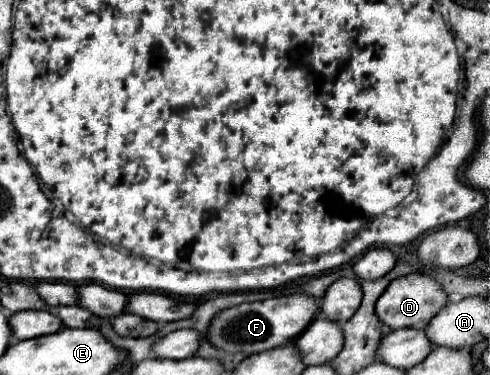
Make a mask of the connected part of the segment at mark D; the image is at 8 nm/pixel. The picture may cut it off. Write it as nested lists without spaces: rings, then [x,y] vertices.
[[[408,274],[408,276],[402,276],[402,278],[390,282],[388,290],[384,290],[384,294],[376,302],[376,316],[390,330],[398,330],[398,328],[424,330],[428,326],[428,322],[432,320],[432,316],[436,312],[440,312],[440,308],[446,304],[446,300],[448,300],[448,296],[444,296],[444,292],[440,292],[440,288],[436,288],[436,284],[432,284],[432,278],[428,278],[424,274]]]

